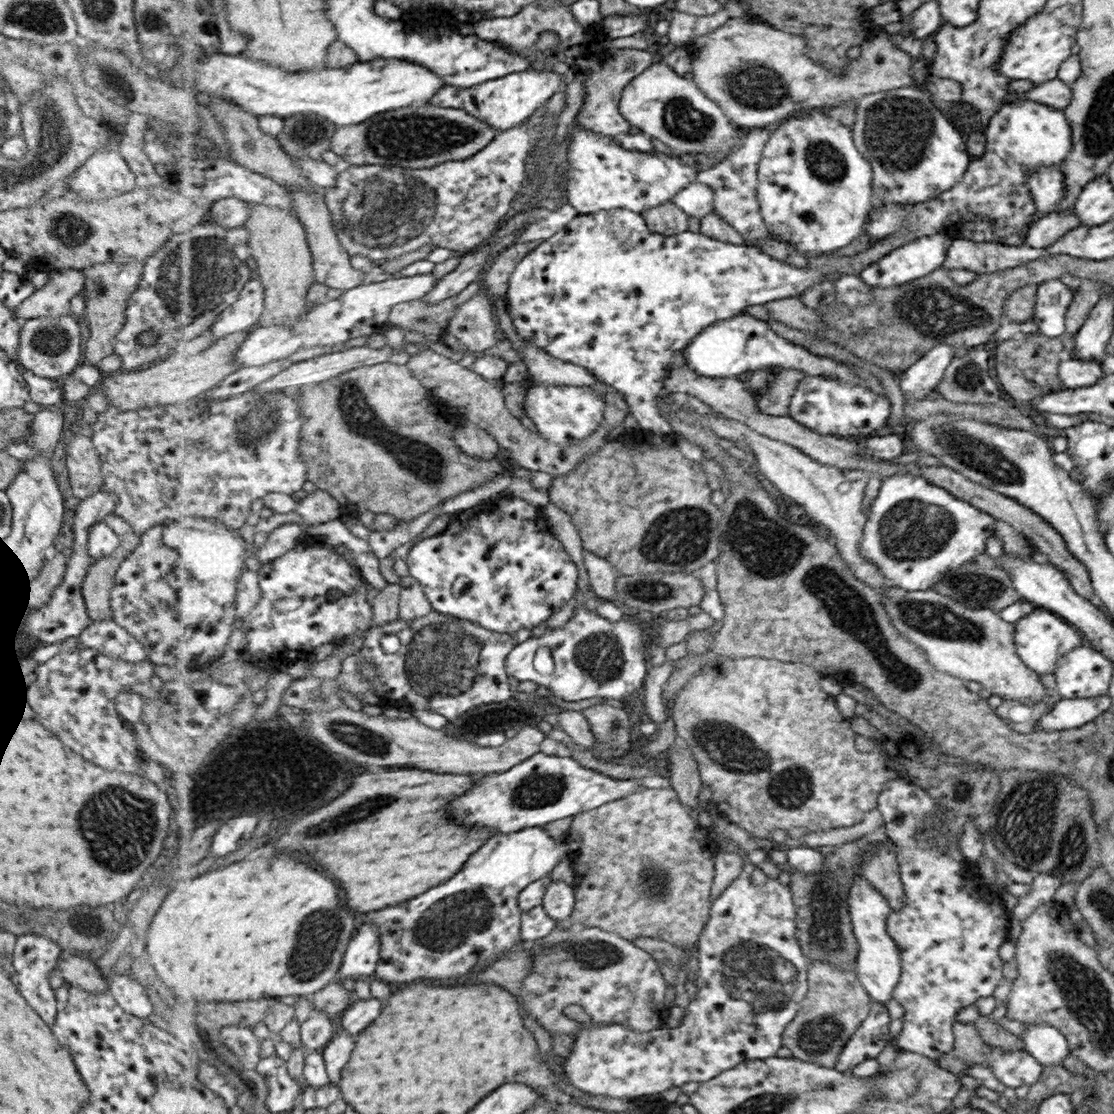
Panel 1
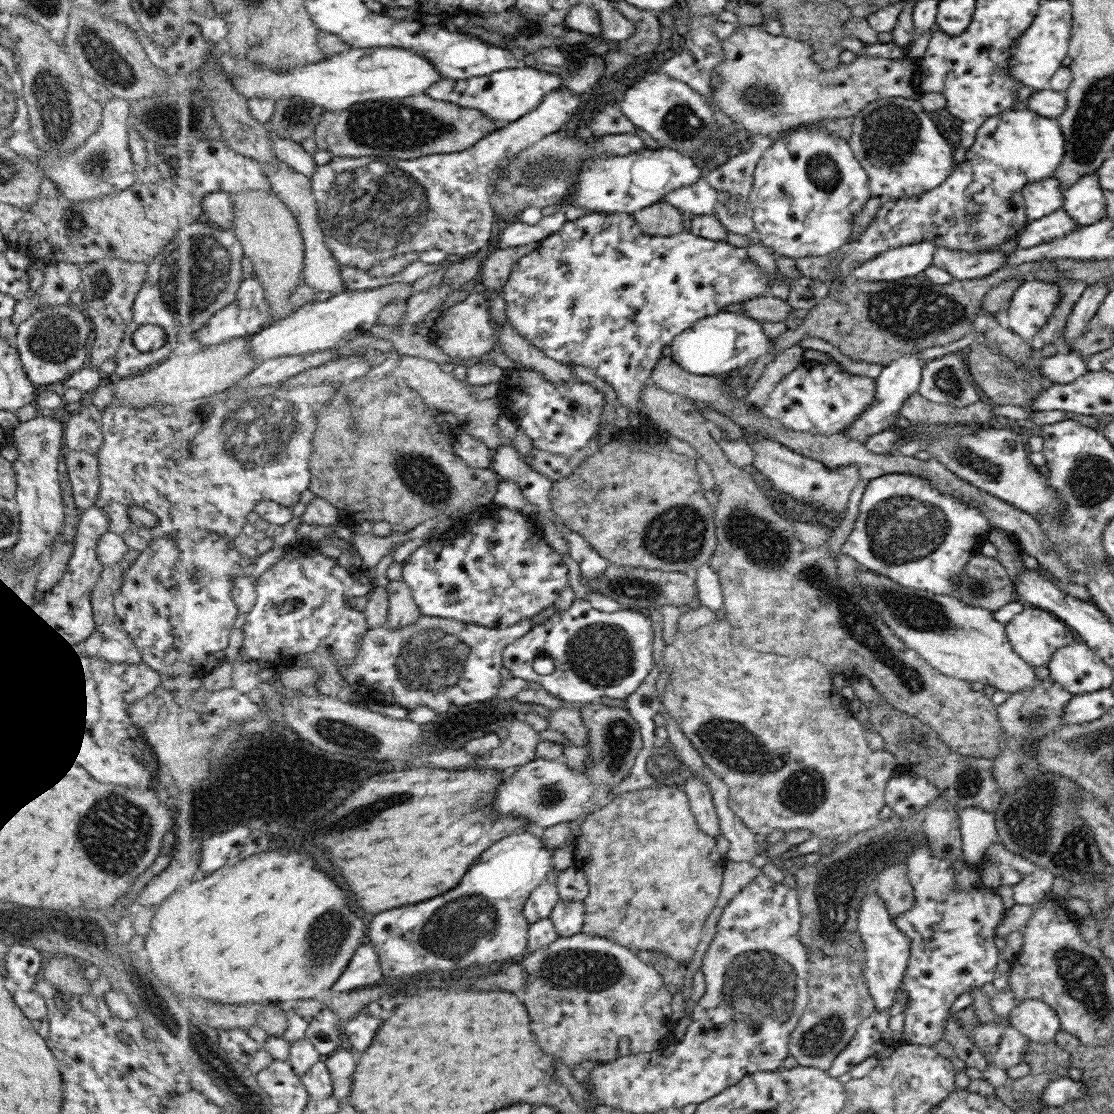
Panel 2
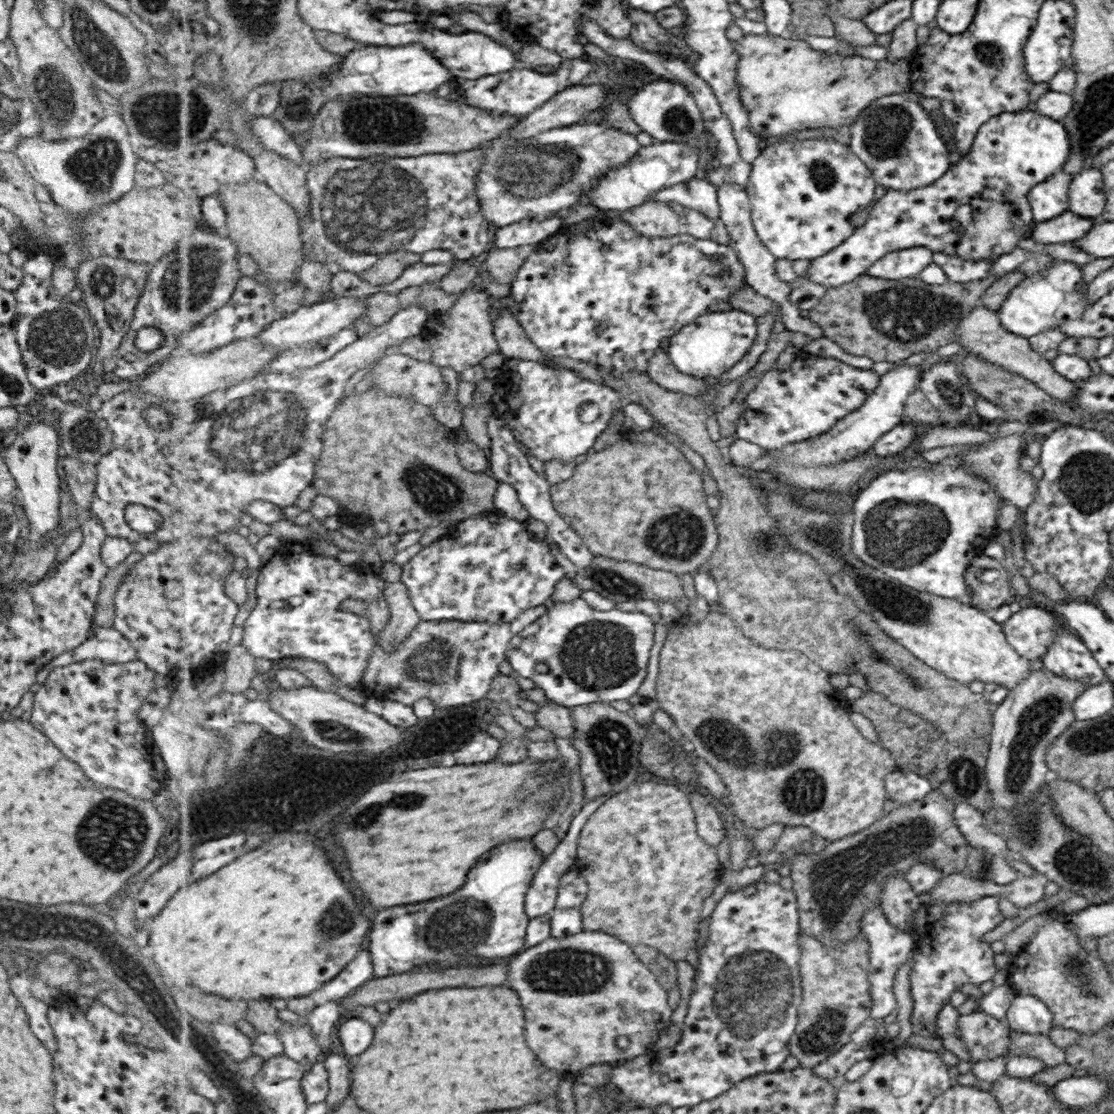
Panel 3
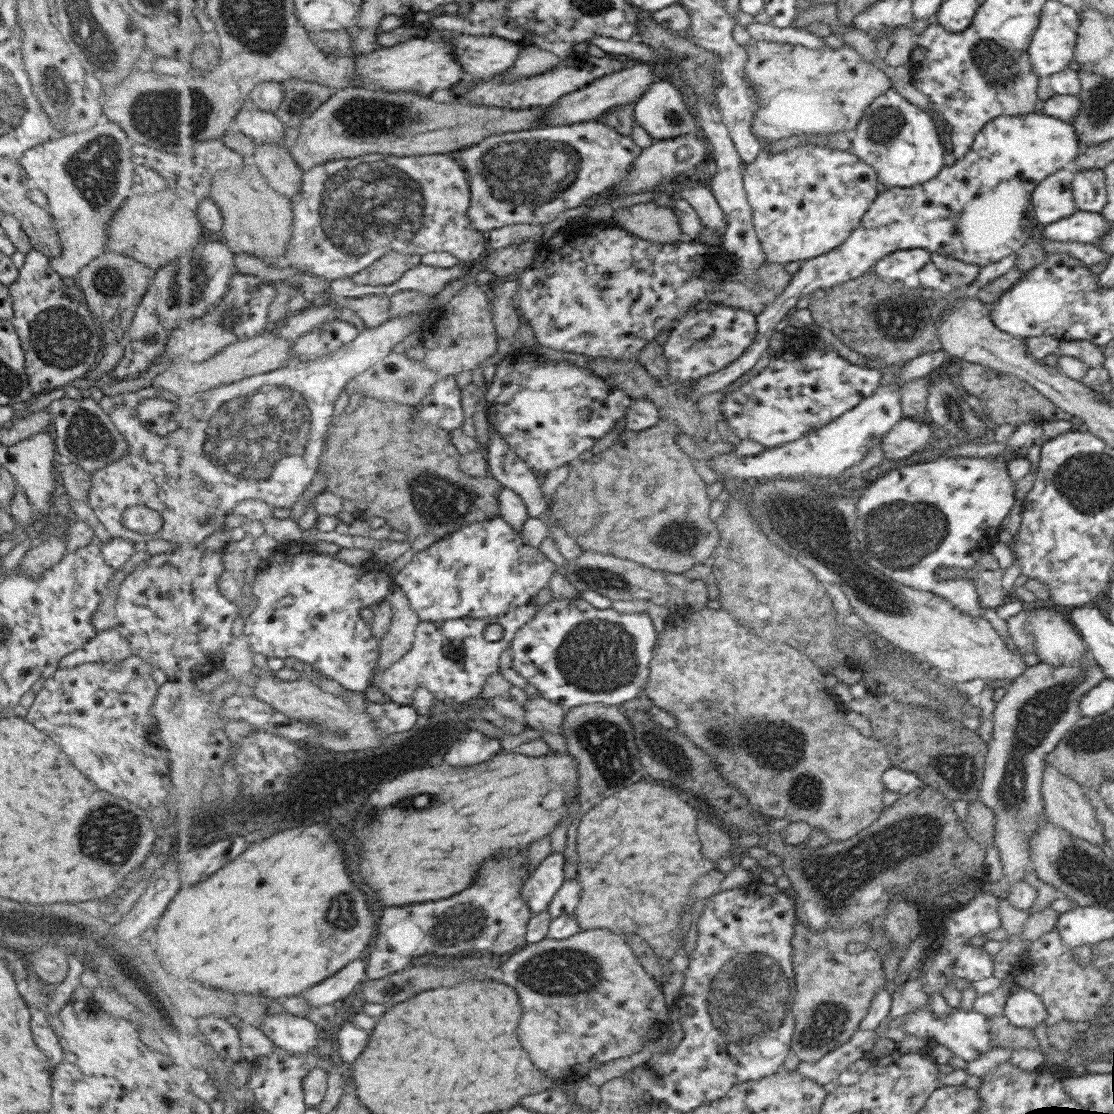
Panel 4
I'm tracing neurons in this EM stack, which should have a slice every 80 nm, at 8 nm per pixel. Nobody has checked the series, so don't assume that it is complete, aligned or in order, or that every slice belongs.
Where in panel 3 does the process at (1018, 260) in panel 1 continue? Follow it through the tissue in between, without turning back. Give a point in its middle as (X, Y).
(958, 271)

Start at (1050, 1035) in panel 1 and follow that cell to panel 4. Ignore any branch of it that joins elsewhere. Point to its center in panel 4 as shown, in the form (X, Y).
(1023, 1009)

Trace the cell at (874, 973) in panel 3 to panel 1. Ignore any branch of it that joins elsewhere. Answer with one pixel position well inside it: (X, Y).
(879, 967)

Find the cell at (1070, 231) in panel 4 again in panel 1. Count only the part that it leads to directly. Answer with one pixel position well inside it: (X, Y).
(1041, 234)

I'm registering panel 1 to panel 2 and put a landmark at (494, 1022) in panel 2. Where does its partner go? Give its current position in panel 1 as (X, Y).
(479, 1011)

